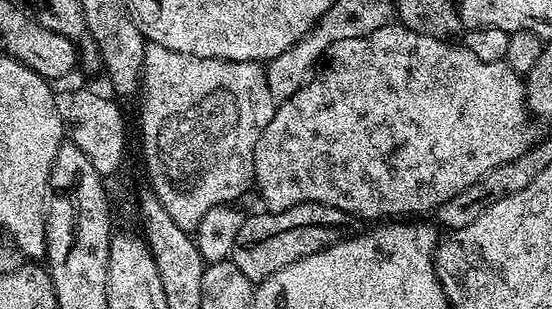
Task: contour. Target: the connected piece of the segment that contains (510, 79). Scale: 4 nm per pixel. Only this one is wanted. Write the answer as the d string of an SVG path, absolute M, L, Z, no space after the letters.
M391 23L370 32L364 38L342 39L334 43L325 51L322 64L308 77L300 90L277 104L274 119L266 123L266 131L262 131L254 147L254 189L260 192L264 200L263 208L274 213L313 201L349 213L353 219L365 217L372 221L368 223L376 223L381 219L400 219L405 215L428 215L446 203L446 199L454 199L458 191L466 191L470 183L478 183L486 171L494 171L494 167L502 167L502 163L510 163L510 159L518 159L518 155L526 152L530 144L528 121L528 100L524 94L521 74L515 73L504 61L482 63L482 59L465 49L463 44Z

